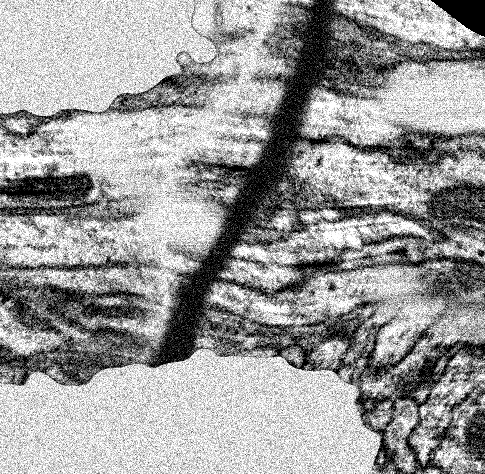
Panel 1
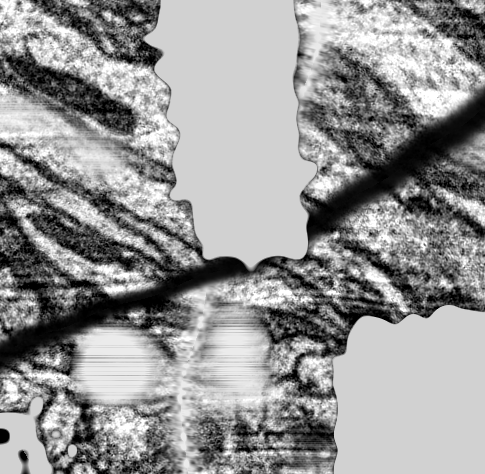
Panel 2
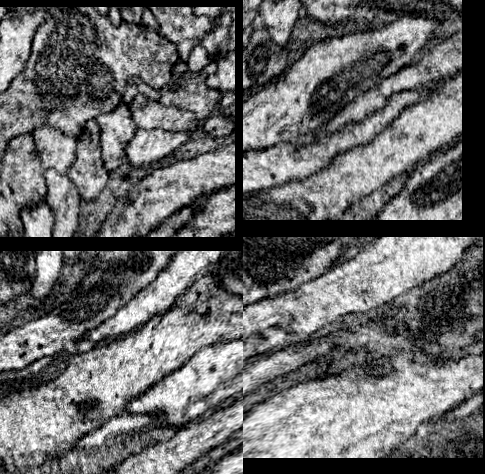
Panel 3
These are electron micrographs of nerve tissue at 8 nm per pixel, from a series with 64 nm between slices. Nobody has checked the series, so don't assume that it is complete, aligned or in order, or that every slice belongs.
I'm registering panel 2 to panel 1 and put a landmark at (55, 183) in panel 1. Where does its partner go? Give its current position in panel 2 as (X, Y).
(99, 101)

